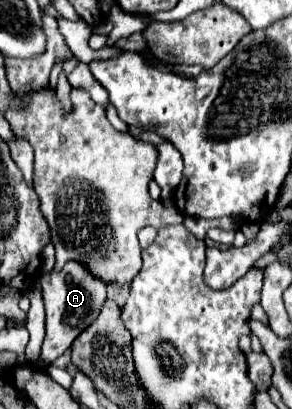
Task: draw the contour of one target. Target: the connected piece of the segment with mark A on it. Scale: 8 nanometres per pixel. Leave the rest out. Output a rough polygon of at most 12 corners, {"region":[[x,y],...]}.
{"region":[[69,262],[43,276],[51,366],[99,316],[107,286]]}

